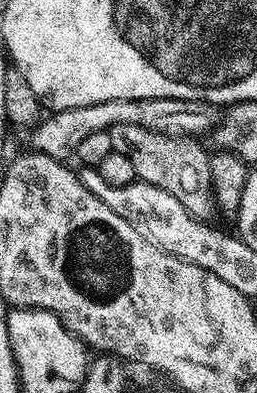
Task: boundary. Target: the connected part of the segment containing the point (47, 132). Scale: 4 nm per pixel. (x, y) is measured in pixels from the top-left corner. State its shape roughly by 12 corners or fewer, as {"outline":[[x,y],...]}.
{"outline":[[114,99],[48,114],[40,155],[72,158],[92,133],[139,125],[203,137],[221,111],[196,99]]}

